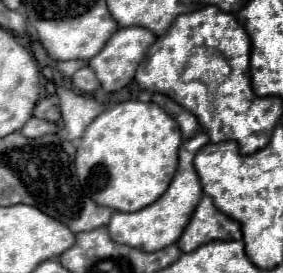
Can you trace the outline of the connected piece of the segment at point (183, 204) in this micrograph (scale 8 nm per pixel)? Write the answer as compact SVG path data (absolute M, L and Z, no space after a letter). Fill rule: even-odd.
M197 132L193 138L183 140L181 150L179 150L177 174L175 174L171 186L167 188L167 192L157 202L153 202L151 206L137 210L137 212L113 212L111 222L109 222L109 232L115 242L121 242L121 244L145 250L145 252L153 252L153 250L163 250L165 246L171 246L181 238L197 202L203 196L201 180L195 174L193 158L207 142L209 142L209 136L205 132Z

